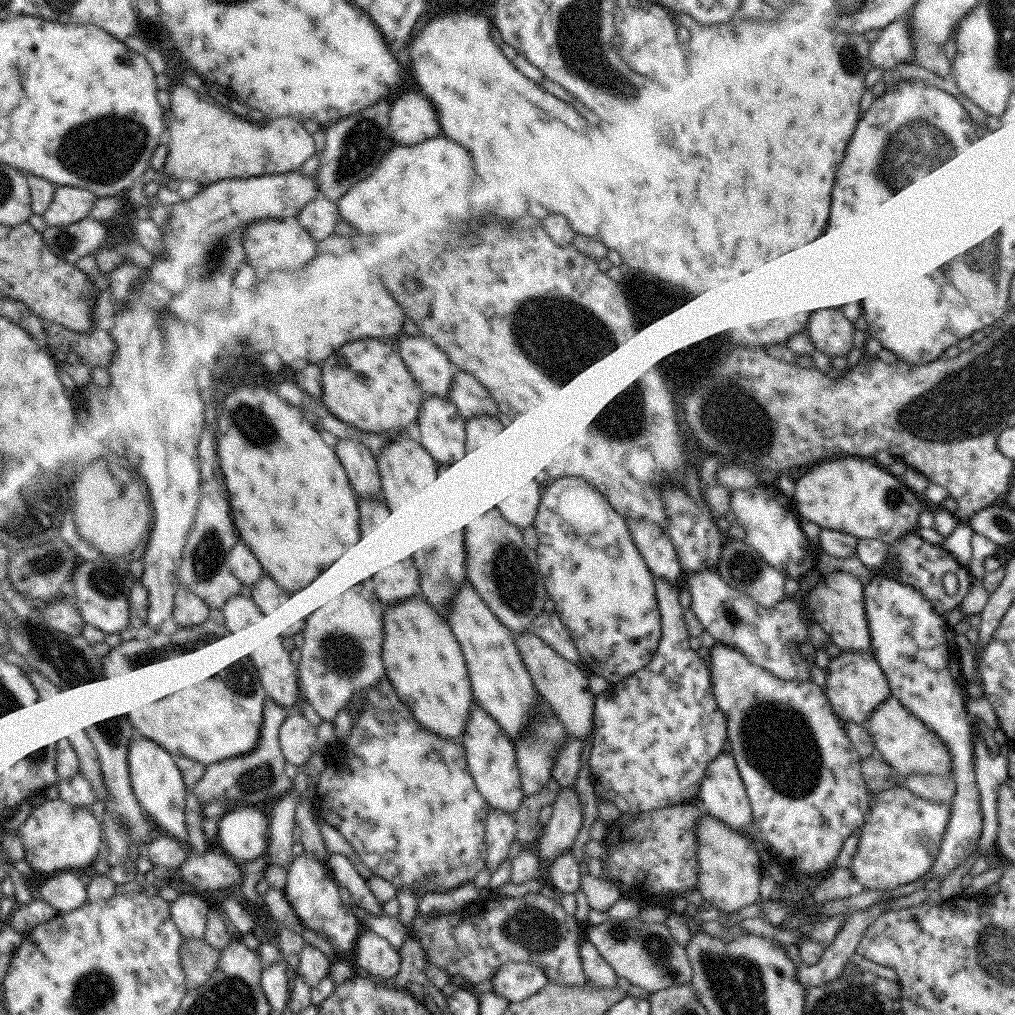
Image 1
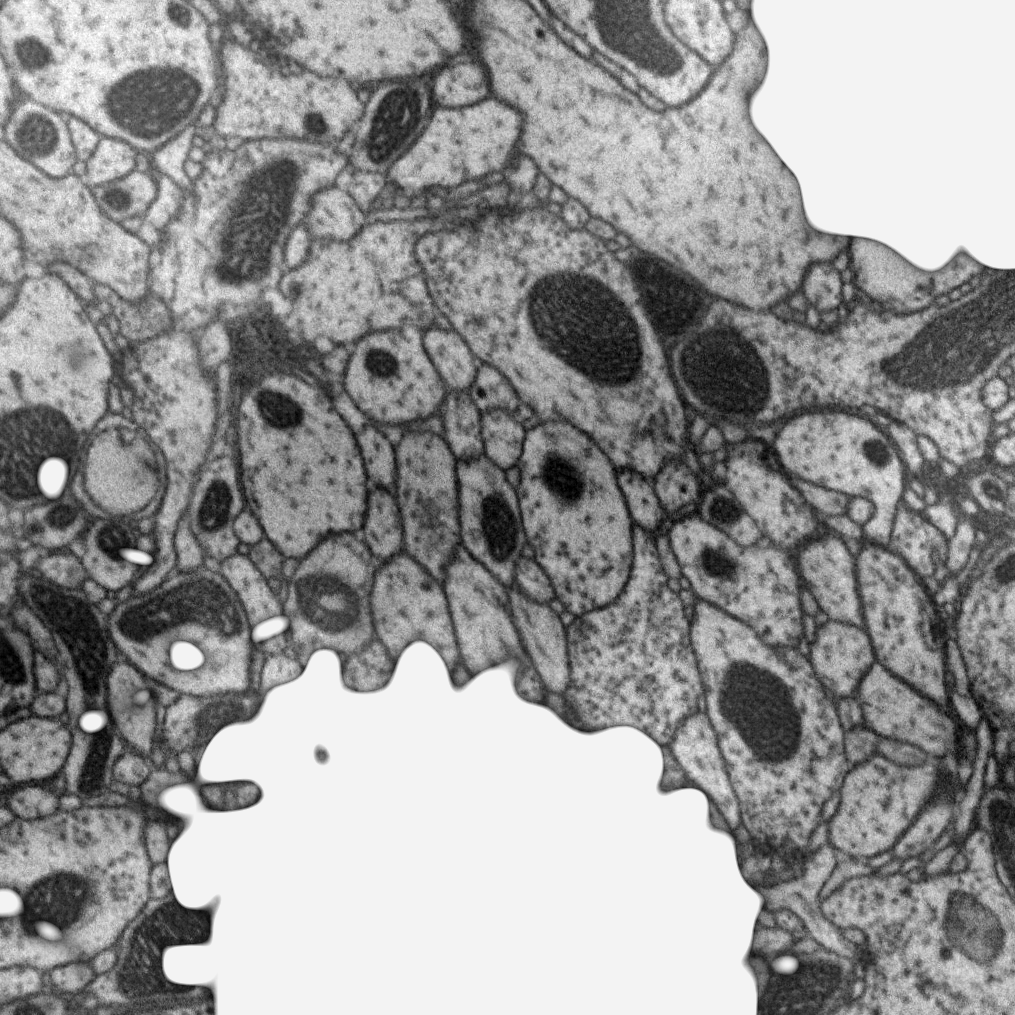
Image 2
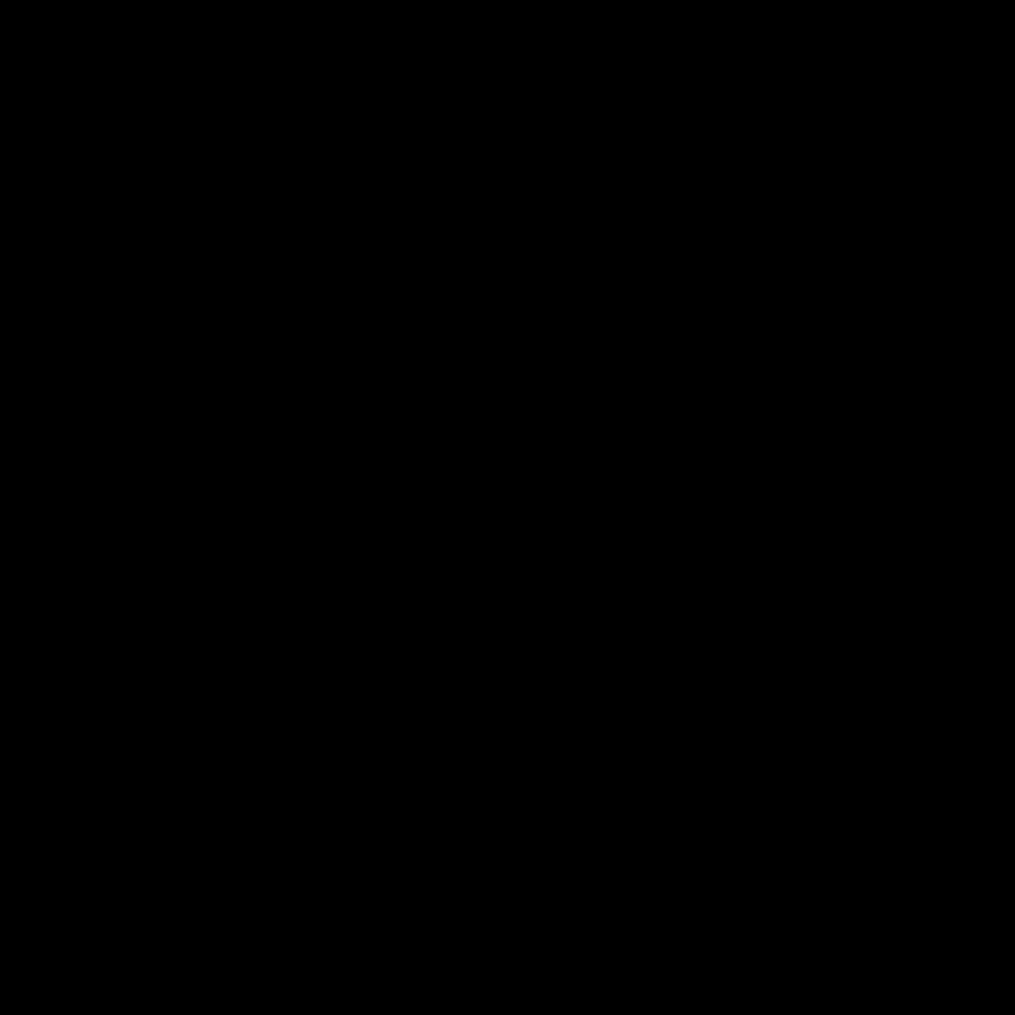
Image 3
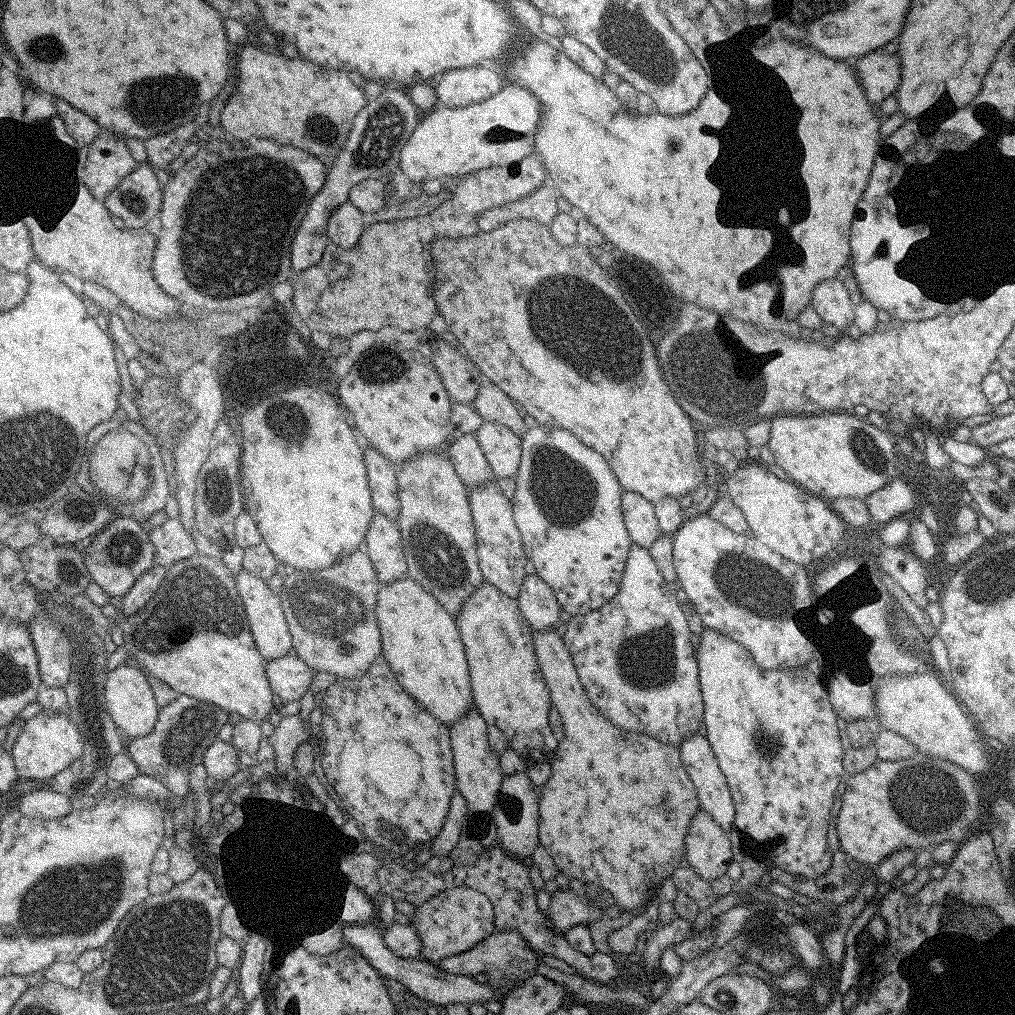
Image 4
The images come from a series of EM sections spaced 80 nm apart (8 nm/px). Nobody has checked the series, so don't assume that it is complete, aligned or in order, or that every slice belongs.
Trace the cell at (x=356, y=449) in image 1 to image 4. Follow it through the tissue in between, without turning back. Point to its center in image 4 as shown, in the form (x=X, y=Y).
(x=385, y=482)

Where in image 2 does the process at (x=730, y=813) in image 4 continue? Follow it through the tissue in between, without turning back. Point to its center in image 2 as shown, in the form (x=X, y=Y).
(x=694, y=747)

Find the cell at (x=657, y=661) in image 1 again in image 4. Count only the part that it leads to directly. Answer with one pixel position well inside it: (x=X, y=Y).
(x=634, y=656)

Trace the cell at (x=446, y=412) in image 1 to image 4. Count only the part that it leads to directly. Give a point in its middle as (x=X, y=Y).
(x=466, y=456)

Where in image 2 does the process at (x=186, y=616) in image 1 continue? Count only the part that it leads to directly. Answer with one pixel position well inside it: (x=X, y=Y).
(x=191, y=554)

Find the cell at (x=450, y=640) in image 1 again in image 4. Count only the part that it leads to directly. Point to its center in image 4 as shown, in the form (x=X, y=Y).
(x=424, y=647)

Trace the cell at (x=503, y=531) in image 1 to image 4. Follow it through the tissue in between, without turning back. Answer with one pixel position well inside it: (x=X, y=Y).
(x=500, y=551)

